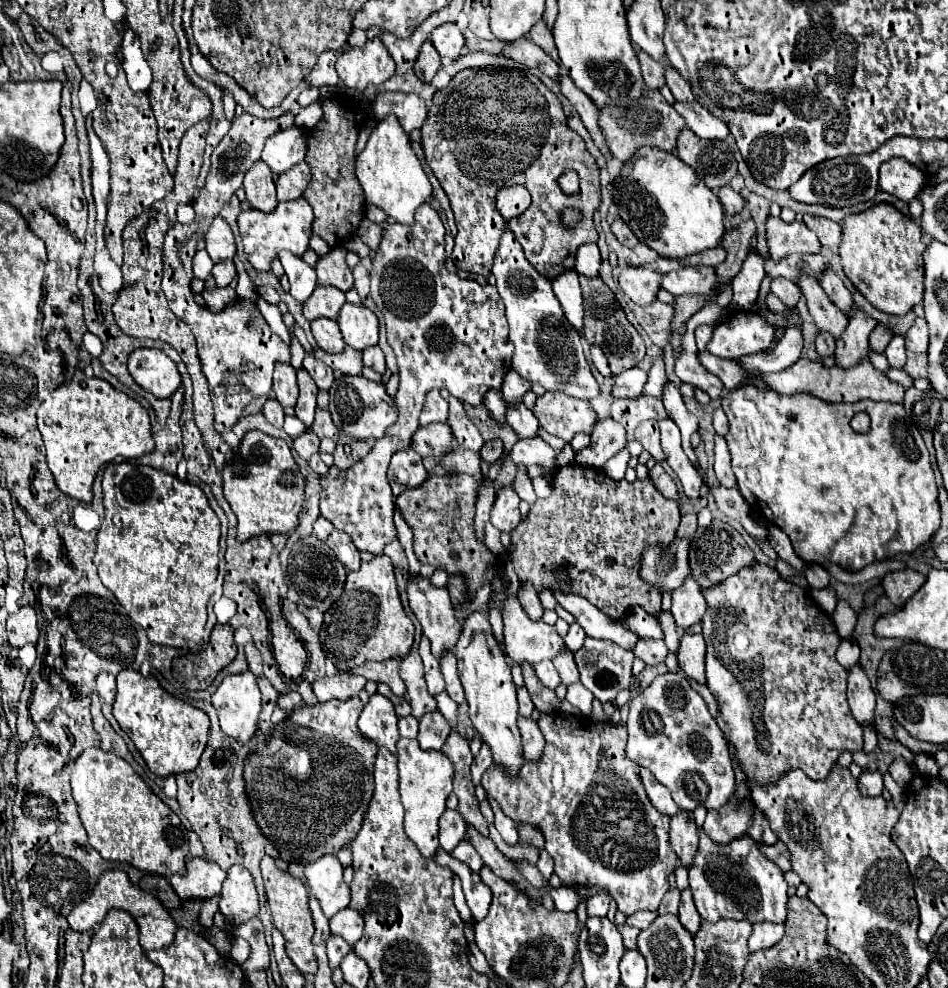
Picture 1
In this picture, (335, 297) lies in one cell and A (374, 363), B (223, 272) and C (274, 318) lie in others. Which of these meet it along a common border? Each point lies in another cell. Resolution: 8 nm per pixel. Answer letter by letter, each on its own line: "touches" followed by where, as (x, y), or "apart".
A: apart
B: apart
C: apart

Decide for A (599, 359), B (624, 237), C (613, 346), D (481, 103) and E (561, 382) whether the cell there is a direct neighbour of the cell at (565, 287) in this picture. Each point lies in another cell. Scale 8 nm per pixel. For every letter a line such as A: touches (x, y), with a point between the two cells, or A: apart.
A: apart
B: apart
C: touches (582, 303)
D: touches (562, 272)
E: touches (561, 307)

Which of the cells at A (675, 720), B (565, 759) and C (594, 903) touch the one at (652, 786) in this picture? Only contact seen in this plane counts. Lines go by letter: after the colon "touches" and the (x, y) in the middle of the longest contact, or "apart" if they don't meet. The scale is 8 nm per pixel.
A: touches (664, 785)
B: touches (649, 797)
C: apart

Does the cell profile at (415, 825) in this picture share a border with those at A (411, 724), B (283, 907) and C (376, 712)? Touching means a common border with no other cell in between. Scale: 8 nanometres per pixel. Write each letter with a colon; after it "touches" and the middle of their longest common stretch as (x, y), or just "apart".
A: touches (407, 737)
B: apart
C: touches (396, 746)

